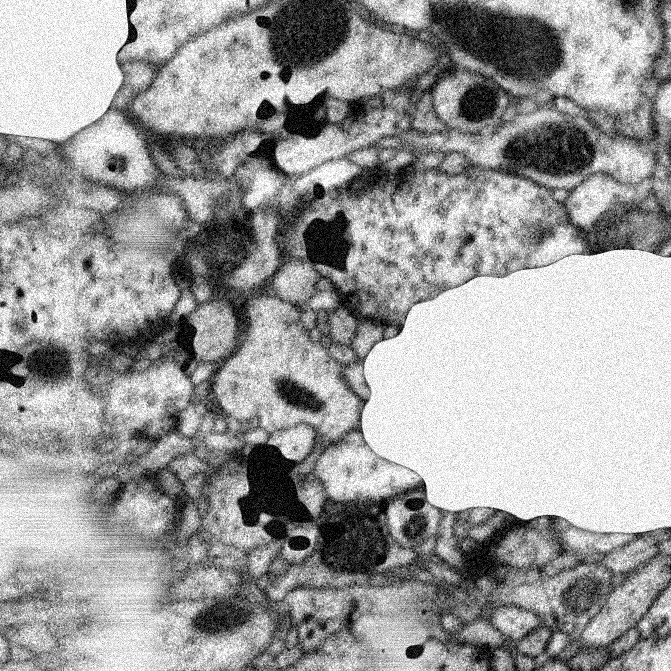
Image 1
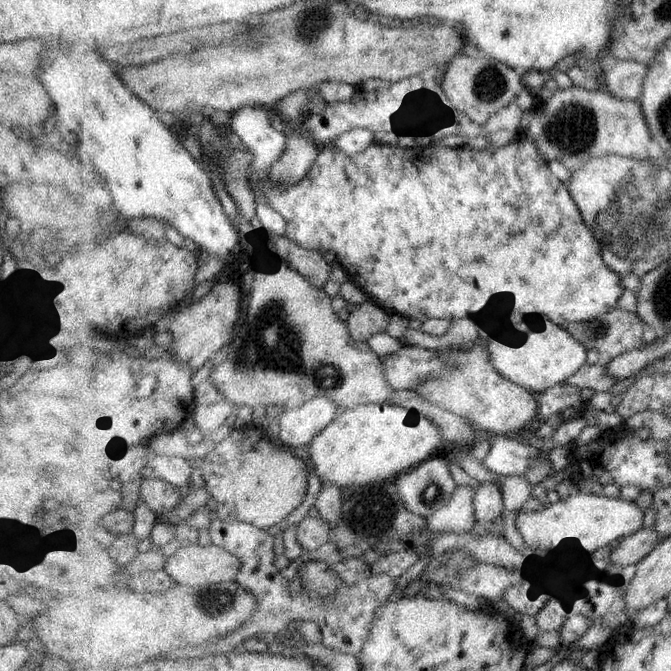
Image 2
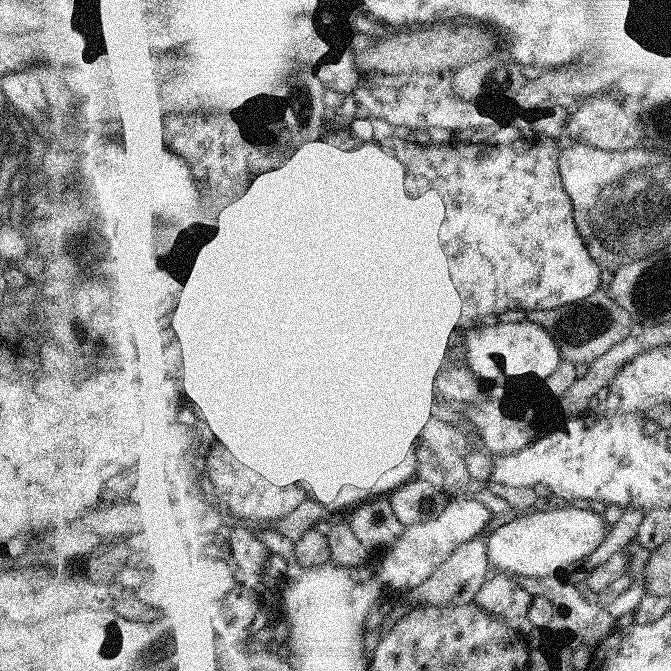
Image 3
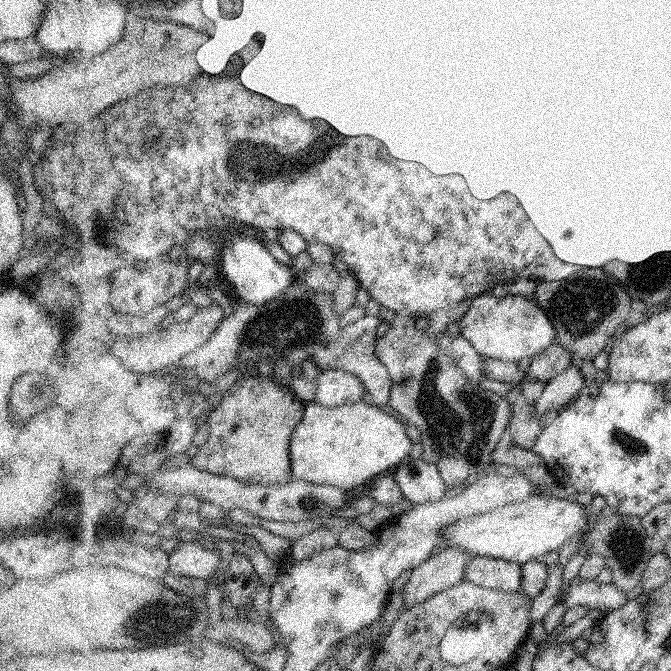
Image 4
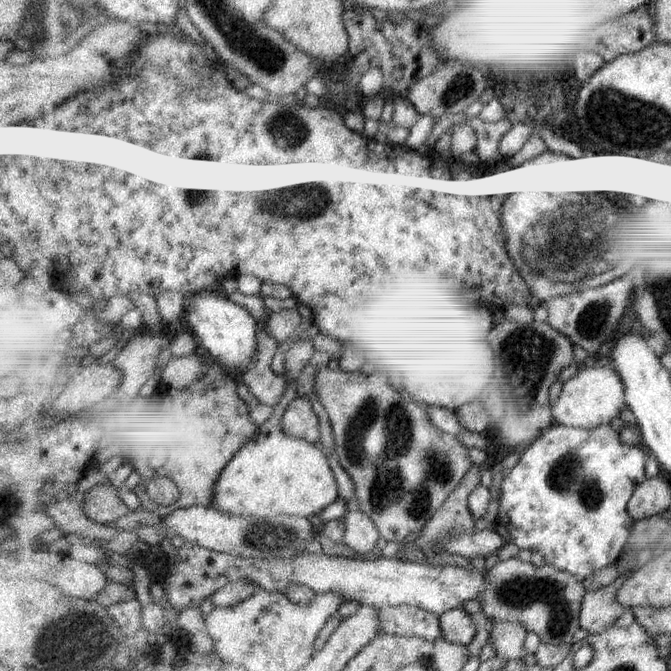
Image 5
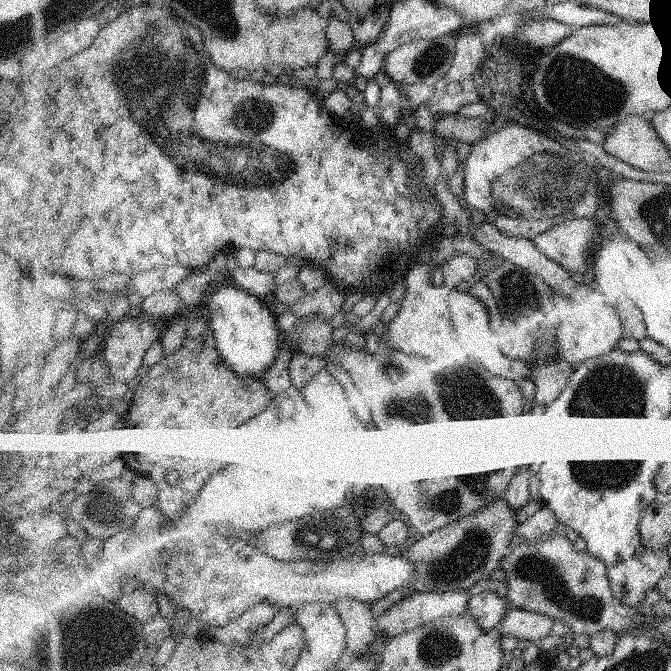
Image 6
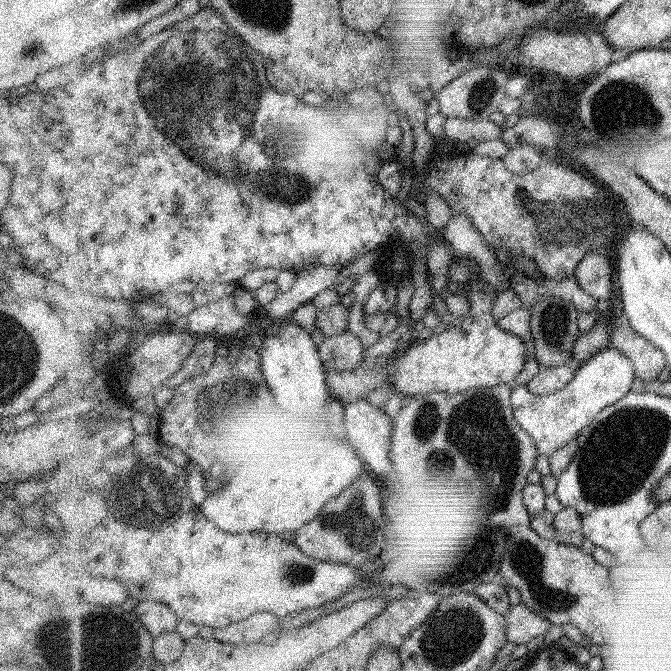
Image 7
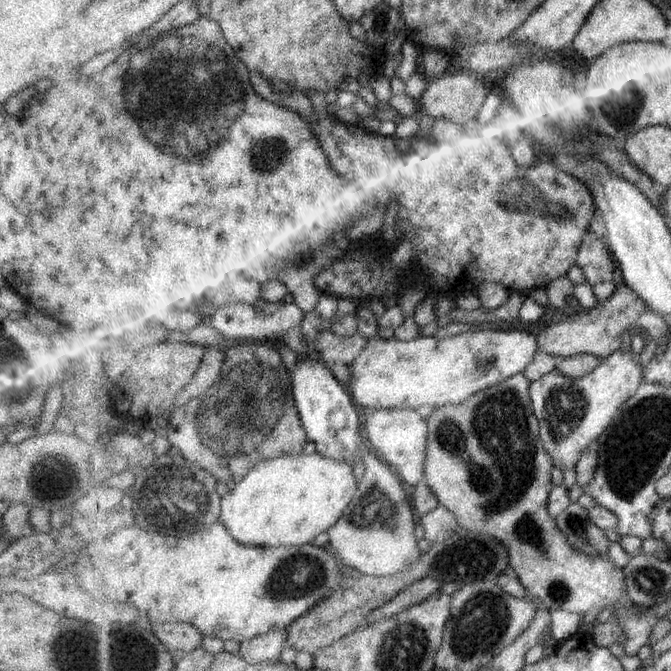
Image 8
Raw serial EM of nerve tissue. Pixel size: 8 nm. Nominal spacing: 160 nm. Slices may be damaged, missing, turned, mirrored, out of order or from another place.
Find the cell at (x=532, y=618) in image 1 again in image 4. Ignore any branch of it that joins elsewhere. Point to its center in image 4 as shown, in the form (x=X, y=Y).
(x=505, y=576)

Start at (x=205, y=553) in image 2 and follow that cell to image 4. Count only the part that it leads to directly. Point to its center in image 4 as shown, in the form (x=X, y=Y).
(x=190, y=561)

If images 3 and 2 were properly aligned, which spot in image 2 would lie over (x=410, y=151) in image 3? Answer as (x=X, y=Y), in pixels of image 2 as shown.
(x=411, y=148)

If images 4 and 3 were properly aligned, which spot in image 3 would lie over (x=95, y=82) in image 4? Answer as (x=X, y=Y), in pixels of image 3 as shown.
(x=67, y=118)

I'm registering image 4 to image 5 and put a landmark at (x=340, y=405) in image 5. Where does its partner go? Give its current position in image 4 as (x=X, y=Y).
(x=393, y=364)

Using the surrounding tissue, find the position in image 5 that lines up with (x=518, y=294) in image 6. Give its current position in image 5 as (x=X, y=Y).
(x=519, y=350)

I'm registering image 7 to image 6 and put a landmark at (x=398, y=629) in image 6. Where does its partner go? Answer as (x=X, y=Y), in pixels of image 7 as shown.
(x=414, y=622)

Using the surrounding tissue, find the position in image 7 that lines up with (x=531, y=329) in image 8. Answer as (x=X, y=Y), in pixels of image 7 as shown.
(x=517, y=336)

